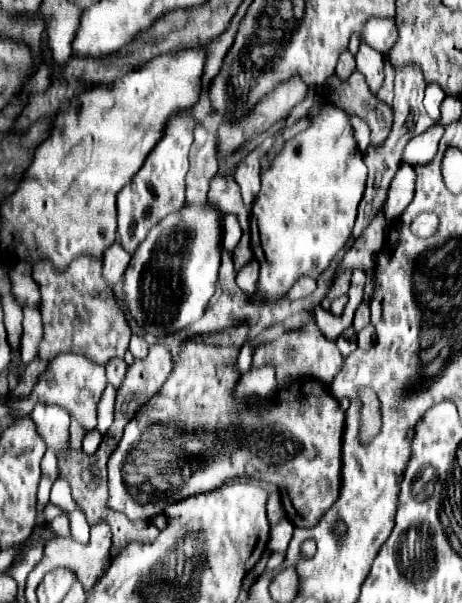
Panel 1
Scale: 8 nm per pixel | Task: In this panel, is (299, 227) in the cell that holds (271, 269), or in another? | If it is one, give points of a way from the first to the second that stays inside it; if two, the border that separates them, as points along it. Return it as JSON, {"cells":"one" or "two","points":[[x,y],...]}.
{"cells":"one","points":[[286,251]]}

